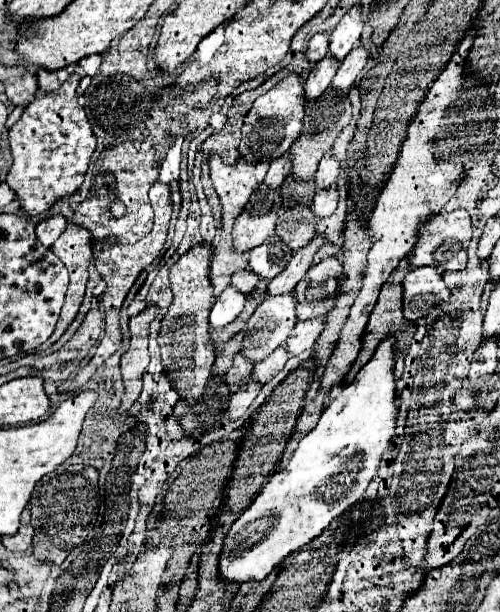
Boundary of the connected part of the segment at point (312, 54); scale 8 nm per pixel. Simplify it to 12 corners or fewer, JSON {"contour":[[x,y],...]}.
{"contour":[[314,35],[306,59],[314,65],[328,53],[328,35]]}

